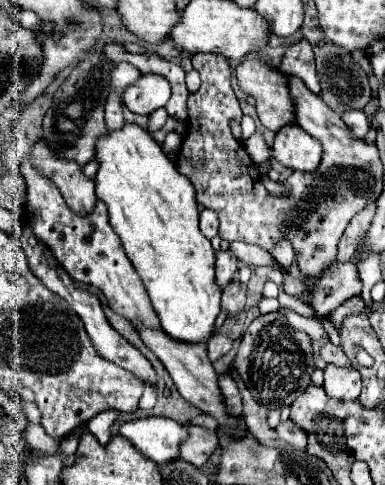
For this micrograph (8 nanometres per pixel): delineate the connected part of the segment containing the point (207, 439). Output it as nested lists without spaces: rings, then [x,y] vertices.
[[[188,426],[186,430],[188,430],[188,436],[178,446],[180,458],[194,466],[202,466],[218,446],[218,436],[216,432],[210,432],[202,426]]]

